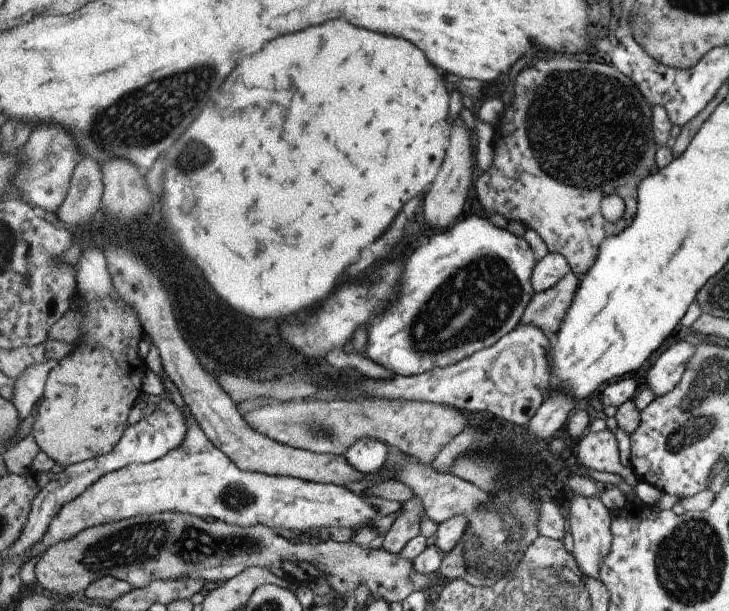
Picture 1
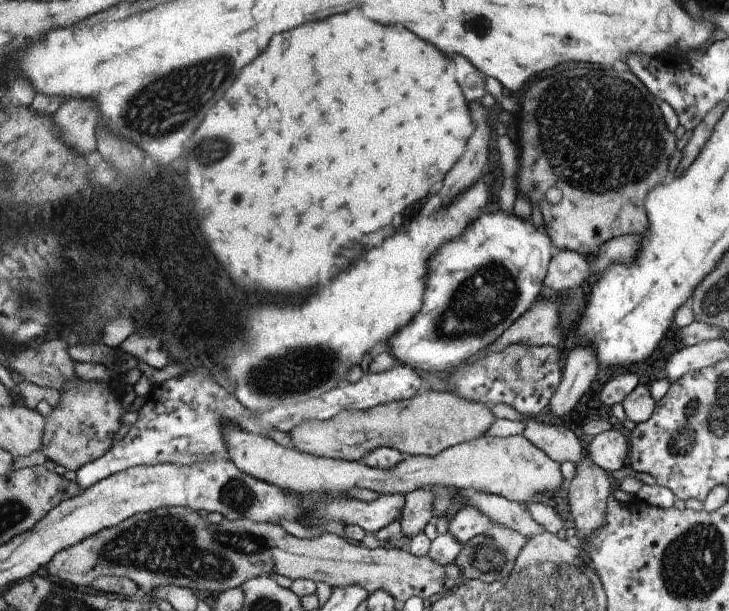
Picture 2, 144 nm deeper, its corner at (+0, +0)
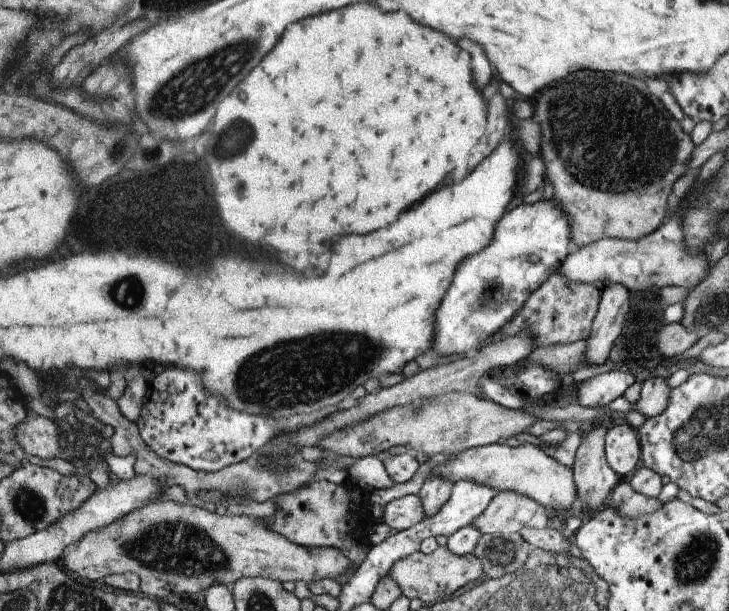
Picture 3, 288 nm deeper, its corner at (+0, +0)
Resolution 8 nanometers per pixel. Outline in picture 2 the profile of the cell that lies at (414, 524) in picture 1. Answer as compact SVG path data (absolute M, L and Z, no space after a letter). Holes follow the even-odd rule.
M419 488L407 494L407 508L401 518L401 534L413 538L423 534L425 526L435 522L435 502L437 496L431 492L431 488Z

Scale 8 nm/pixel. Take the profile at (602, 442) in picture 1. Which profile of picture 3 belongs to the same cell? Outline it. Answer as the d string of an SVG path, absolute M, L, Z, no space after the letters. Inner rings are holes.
M609 426L607 438L605 438L605 456L607 464L621 476L627 476L629 472L635 472L637 460L641 458L641 446L637 432L627 426Z

